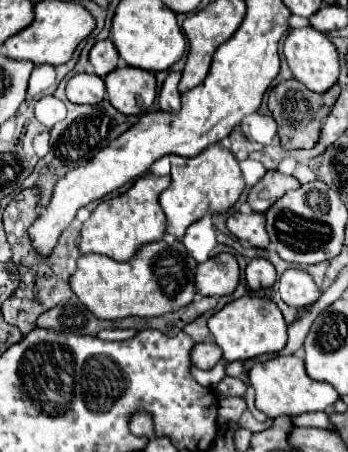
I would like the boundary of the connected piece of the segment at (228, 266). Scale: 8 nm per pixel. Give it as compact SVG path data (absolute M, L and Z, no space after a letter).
M219 254L195 270L195 288L201 296L229 296L239 282L239 264L231 254Z

